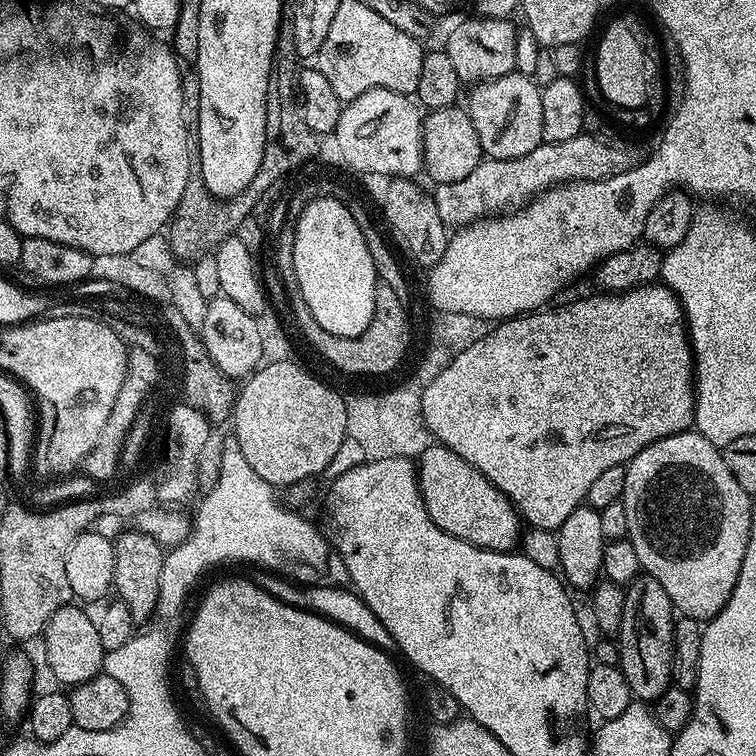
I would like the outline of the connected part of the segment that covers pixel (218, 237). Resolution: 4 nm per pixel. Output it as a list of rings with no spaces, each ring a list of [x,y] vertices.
[[[179,59],[177,61],[180,81],[182,82],[181,117],[187,128],[187,157],[190,160],[190,174],[186,187],[179,199],[175,214],[169,220],[166,237],[175,259],[180,262],[193,262],[212,251],[230,235],[235,235],[239,226],[244,224],[253,214],[250,204],[252,196],[246,196],[250,187],[229,200],[221,200],[208,191],[200,172],[200,146],[197,138],[198,110],[201,109],[201,83],[193,63]]]

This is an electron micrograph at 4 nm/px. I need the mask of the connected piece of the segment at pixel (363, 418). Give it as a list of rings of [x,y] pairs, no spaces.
[[[399,381],[397,386],[378,393],[376,396],[348,396],[345,408],[347,418],[346,434],[363,447],[367,459],[406,457],[419,458],[423,451],[435,443],[432,432],[419,418],[420,402],[424,392],[420,386]]]

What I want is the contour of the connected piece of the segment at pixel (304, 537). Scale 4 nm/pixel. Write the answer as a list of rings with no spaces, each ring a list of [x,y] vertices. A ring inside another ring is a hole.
[[[228,438],[220,456],[220,477],[216,485],[201,502],[188,536],[175,545],[162,562],[158,609],[161,617],[178,615],[200,575],[227,560],[249,560],[252,564],[265,564],[268,570],[276,570],[279,564],[289,562],[309,563],[318,569],[325,567],[328,552],[330,556],[329,537],[321,529],[320,533],[306,517],[299,516],[295,507],[283,508],[276,492],[273,485],[254,474],[250,462],[242,458],[238,442]]]

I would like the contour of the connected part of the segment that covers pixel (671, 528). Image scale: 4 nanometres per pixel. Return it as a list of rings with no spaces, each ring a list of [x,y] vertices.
[[[695,430],[670,434],[646,446],[628,461],[624,473],[626,486],[622,503],[628,527],[626,539],[634,546],[634,554],[638,554],[641,569],[655,578],[662,590],[666,590],[673,609],[680,616],[701,622],[713,620],[722,606],[726,606],[742,570],[742,558],[754,530],[753,497],[742,490],[742,486],[738,486],[738,478],[730,474],[723,451]]]

